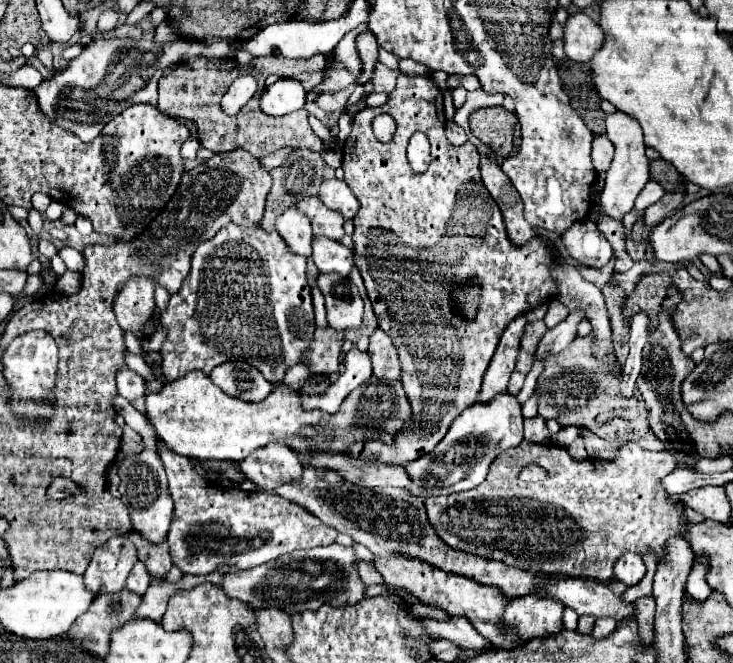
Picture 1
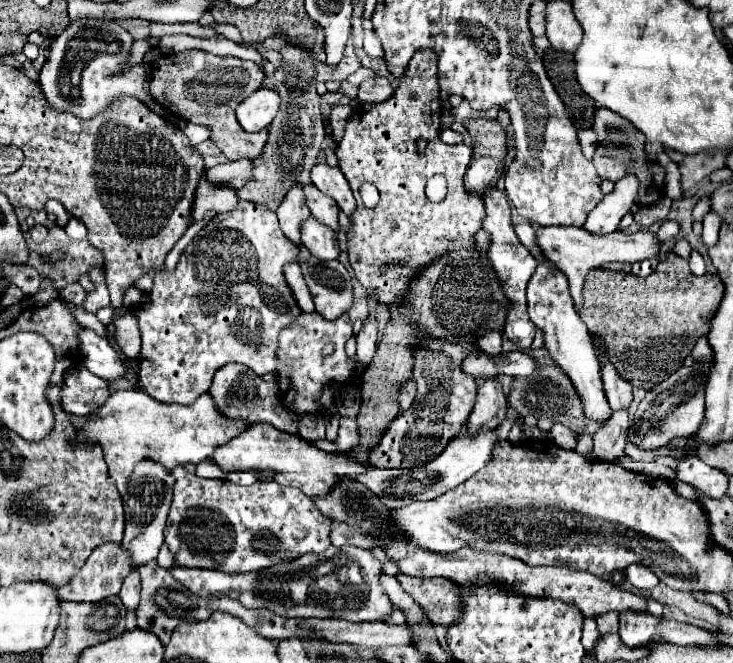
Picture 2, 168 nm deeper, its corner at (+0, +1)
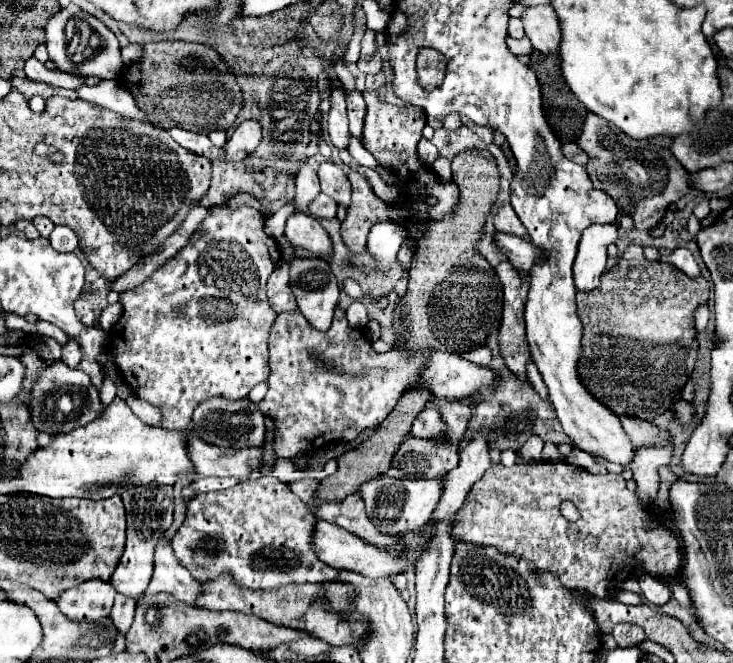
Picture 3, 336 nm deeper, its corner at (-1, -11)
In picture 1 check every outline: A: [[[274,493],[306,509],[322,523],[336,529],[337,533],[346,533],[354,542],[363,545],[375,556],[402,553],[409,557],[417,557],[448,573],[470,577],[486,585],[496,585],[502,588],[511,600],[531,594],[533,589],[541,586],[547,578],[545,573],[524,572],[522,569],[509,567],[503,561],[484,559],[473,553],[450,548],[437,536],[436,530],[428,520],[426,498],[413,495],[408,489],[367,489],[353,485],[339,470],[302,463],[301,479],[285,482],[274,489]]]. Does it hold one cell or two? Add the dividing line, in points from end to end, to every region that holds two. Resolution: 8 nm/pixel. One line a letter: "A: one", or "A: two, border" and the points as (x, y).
A: one

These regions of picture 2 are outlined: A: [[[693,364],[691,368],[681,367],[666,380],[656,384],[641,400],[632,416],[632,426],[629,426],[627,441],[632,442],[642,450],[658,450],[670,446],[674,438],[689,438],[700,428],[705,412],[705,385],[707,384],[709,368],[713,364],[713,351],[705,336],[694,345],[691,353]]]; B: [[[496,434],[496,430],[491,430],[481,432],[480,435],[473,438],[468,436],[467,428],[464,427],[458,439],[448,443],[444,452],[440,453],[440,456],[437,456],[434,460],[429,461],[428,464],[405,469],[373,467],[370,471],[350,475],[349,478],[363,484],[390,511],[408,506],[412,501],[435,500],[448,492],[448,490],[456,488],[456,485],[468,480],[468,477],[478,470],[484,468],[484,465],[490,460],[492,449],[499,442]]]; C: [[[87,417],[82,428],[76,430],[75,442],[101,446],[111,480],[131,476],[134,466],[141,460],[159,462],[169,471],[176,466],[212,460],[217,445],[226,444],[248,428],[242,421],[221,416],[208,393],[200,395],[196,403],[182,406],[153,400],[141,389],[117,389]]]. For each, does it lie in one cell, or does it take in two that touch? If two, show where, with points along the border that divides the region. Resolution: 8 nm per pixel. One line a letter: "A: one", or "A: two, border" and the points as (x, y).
A: one
B: one
C: one

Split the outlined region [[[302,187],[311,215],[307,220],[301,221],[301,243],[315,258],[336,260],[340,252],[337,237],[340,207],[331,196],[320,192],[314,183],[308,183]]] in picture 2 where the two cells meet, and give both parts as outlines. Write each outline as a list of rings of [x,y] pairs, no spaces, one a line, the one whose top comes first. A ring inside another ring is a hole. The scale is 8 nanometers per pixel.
[[[308,183],[302,186],[305,192],[306,204],[308,206],[311,216],[315,216],[316,220],[322,222],[337,231],[339,227],[339,212],[340,207],[336,200],[331,196],[323,194],[314,186],[314,183]]]
[[[315,216],[301,221],[301,243],[320,260],[336,260],[339,256],[339,240],[337,231],[316,220]]]

